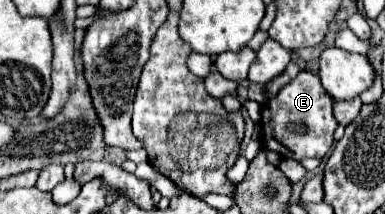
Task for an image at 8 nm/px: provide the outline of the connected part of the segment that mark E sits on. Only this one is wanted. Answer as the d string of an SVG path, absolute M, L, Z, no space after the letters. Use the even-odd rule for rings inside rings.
M301 71L291 83L287 83L271 101L267 101L261 109L261 127L263 127L263 145L285 159L305 159L305 157L325 157L335 139L333 133L337 129L337 119L331 113L333 97L323 89L317 73ZM291 123L305 123L305 133L291 133Z

